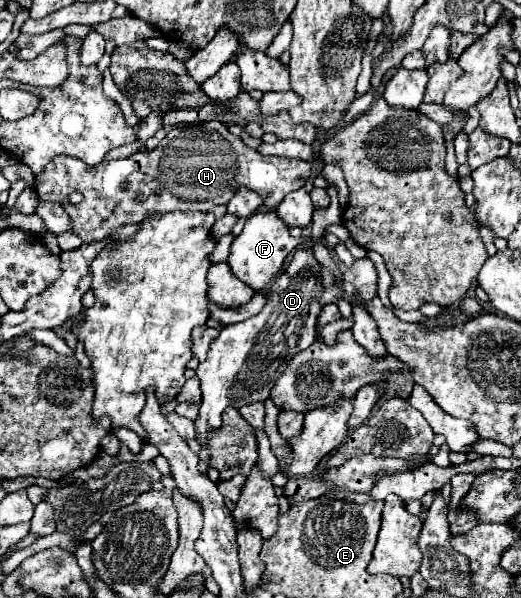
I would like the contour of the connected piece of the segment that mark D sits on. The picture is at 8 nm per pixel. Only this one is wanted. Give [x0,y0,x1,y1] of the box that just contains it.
[195,248,323,440]

